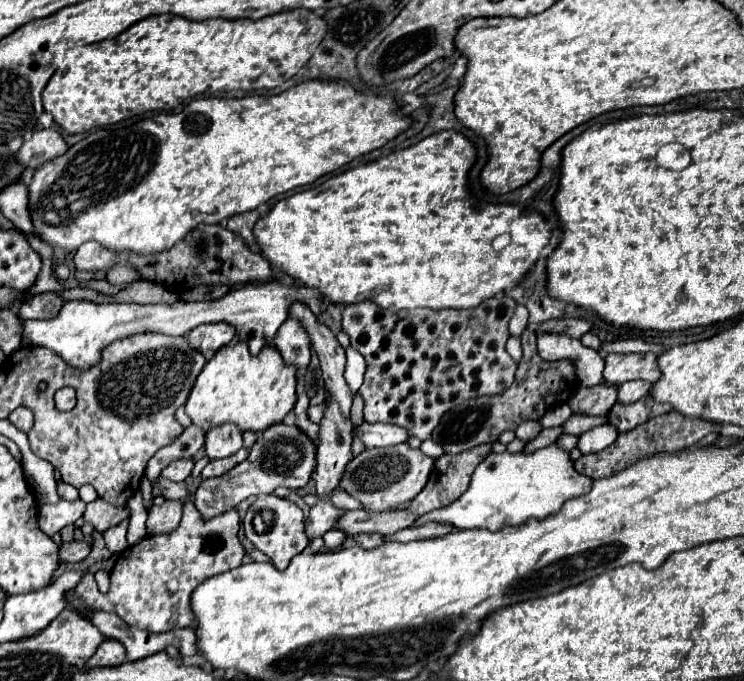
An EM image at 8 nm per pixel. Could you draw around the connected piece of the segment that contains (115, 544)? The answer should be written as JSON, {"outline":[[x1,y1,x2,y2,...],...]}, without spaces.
{"outline":[[123,520,121,524,117,524,117,526,113,526,113,528,109,528,109,530,105,530,103,532,103,536,105,536,105,544,107,544,107,548,113,552,113,554,117,554,117,552,123,552,129,544,127,544,127,538,125,538,125,532,127,532,127,520]]}

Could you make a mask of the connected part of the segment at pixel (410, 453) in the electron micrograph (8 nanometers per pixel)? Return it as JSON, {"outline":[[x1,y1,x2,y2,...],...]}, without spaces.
{"outline":[[407,444,389,448,371,448,355,456,343,476,343,490,363,502,367,512,387,512,401,502,411,502,427,484,433,472,435,460,425,456,421,450,413,450]]}

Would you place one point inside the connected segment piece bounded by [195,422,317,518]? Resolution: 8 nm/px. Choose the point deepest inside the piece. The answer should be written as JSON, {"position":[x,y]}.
{"position":[283,456]}

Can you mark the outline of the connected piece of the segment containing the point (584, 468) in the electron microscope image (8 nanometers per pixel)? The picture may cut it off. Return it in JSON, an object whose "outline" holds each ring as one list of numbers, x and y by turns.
{"outline":[[671,410,667,414,661,414,661,416,647,420,645,424,641,424,641,426,629,430,629,432,619,434,619,438,611,446,607,446,605,450,581,456,575,462,575,470,583,476,593,478,593,480,603,478,603,476,611,476,611,474,623,470,623,468,627,468,629,464,633,464,633,460,637,462,639,458,649,456,649,454,657,454,657,452,679,452,683,448,699,444,709,434,719,434,719,432,721,432,719,424,713,424,713,422,707,422,707,420,701,420,701,418,693,418,693,416,687,418,681,412]]}

